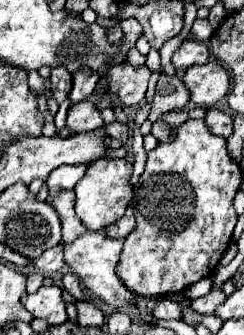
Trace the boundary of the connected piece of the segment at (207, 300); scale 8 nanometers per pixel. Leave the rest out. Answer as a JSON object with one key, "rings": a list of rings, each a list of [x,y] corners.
{"rings":[[[213,288],[209,294],[205,294],[205,296],[197,298],[197,300],[191,300],[191,308],[193,308],[195,312],[199,312],[199,314],[213,314],[215,308],[217,308],[225,298],[227,298],[227,296],[223,294],[223,290]]]}

